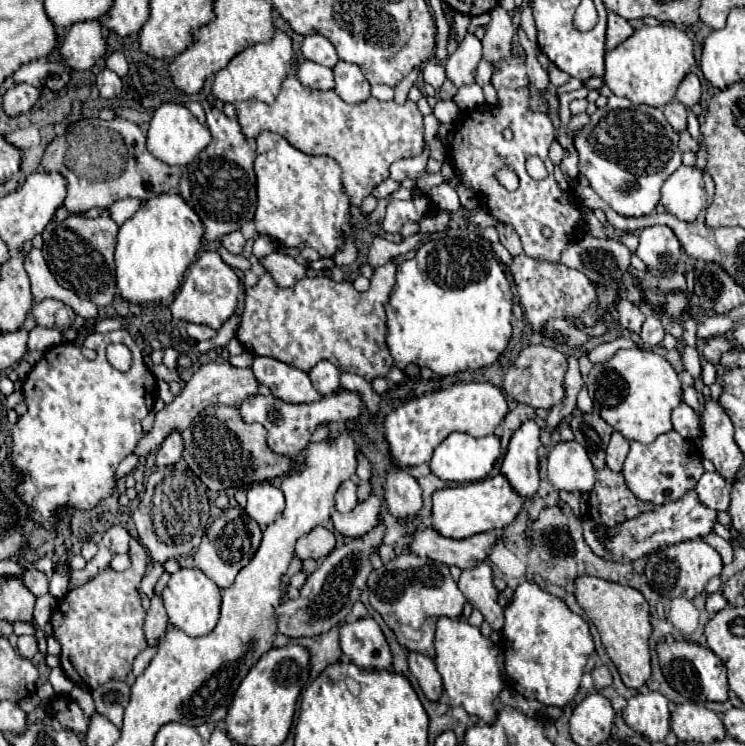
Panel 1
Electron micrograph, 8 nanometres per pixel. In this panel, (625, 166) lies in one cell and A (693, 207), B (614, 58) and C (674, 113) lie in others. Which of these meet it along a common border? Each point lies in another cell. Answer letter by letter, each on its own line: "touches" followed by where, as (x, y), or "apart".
A: touches (665, 180)
B: touches (637, 103)
C: touches (669, 123)

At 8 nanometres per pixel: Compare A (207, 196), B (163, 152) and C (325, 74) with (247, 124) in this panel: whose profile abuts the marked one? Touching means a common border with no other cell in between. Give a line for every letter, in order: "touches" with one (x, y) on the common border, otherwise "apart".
A: touches (241, 130)
B: apart
C: touches (309, 87)

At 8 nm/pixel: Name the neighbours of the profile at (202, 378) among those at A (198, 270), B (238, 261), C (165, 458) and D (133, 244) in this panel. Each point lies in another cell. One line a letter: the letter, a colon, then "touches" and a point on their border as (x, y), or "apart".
A: apart
B: apart
C: touches (166, 436)
D: apart

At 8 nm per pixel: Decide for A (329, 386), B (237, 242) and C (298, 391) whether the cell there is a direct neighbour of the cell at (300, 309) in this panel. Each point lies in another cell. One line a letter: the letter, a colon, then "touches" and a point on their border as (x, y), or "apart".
A: touches (329, 362)
B: apart
C: touches (281, 362)

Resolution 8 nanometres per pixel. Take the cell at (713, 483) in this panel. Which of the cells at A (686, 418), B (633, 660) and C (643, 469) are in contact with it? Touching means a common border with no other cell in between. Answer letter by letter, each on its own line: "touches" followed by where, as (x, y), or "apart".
A: apart
B: apart
C: touches (698, 480)

